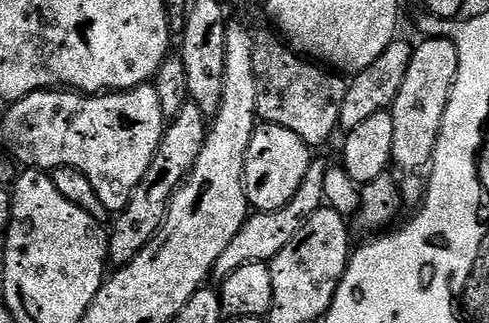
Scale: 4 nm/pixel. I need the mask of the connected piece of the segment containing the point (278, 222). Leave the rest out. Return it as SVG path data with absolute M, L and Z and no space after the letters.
M318 160L311 161L308 172L304 176L304 184L300 184L296 196L292 196L292 200L288 200L288 204L284 204L284 208L267 214L251 213L247 217L246 223L240 228L240 232L236 232L236 236L232 236L232 244L228 244L228 248L224 248L224 252L220 252L220 260L216 260L214 265L213 277L221 280L232 276L232 272L236 272L236 268L244 268L244 264L270 263L292 241L292 236L296 236L296 232L300 232L300 228L304 228L308 216L323 209L326 200L324 175L326 175L327 169L327 163L324 164Z

